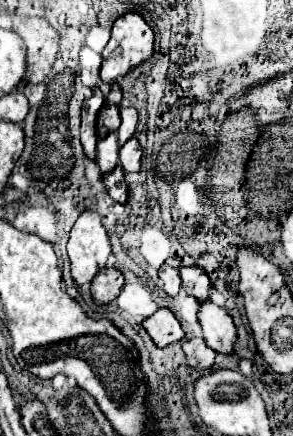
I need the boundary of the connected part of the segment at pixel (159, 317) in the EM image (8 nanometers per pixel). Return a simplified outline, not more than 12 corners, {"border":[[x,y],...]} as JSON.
{"border":[[158,309],[142,325],[158,347],[184,341],[170,309]]}

